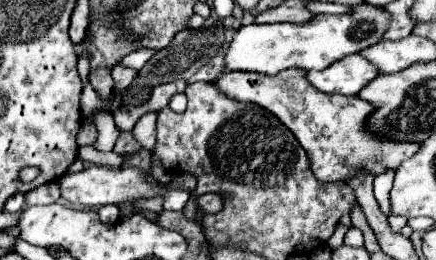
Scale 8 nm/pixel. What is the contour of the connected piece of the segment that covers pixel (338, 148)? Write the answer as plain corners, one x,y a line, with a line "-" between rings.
282,70
282,74
266,76
266,74
250,74
250,72
222,72
222,76
214,82
214,86
228,98
236,102
252,102
272,112
296,140
302,144
310,158
312,172
322,180
346,180
354,174
358,166
368,168
372,174
390,166
398,168
398,162
404,162
418,150
420,144
404,144
404,142
378,142
378,138
370,138
364,130
366,114
370,114
370,104
362,102
356,96
340,96
340,94
324,94
306,82
304,70

